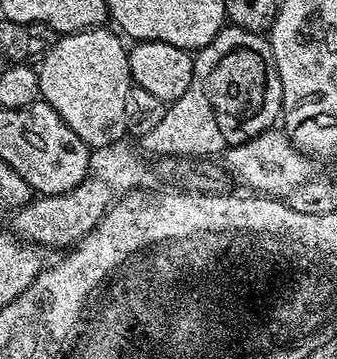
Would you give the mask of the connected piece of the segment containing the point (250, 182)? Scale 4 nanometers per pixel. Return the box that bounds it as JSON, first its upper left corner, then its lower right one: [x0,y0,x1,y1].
[225,129,312,197]

